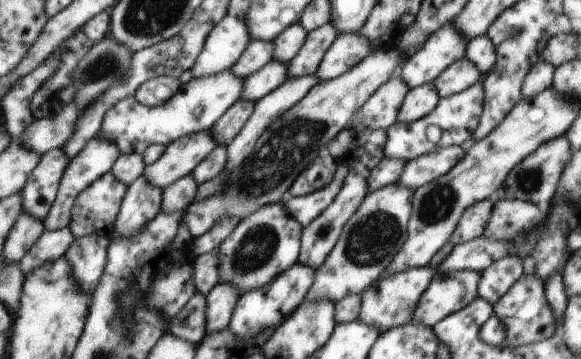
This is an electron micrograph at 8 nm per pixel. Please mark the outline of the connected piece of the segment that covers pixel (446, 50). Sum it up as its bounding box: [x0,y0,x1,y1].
[397,25,467,89]

